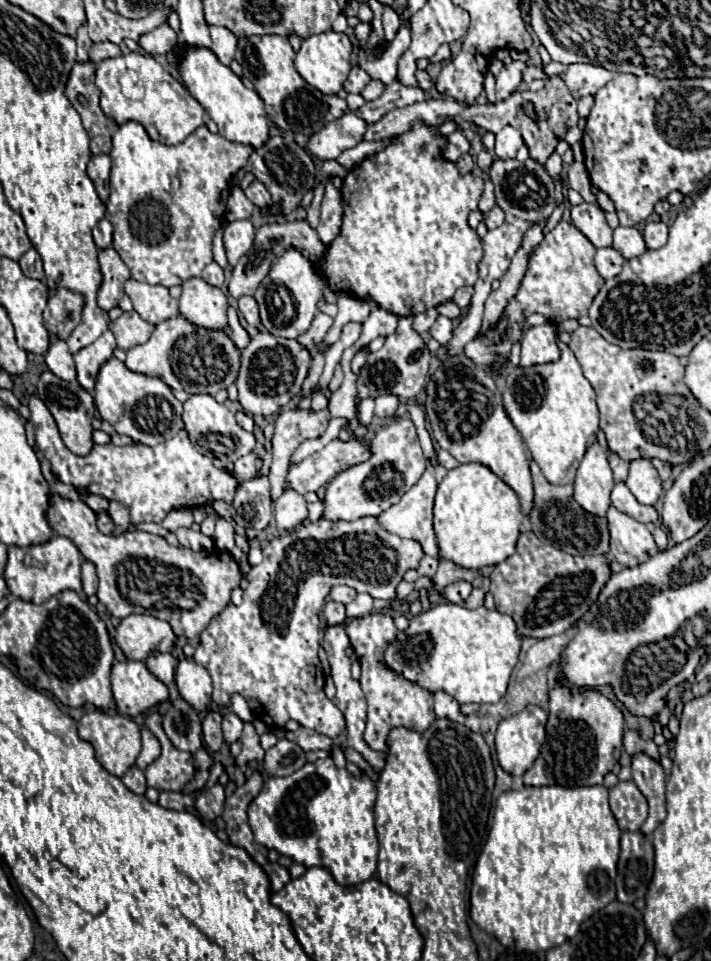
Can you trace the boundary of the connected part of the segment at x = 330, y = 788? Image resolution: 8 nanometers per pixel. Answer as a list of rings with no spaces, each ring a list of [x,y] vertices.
[[[332,757],[306,763],[290,777],[268,777],[248,807],[254,839],[304,867],[326,867],[336,883],[350,887],[374,877],[378,837],[374,827],[376,781],[364,771],[360,777],[338,769]]]

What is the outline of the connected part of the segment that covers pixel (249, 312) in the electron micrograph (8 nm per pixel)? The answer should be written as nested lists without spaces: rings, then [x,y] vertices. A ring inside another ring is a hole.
[[[240,297],[240,299],[238,299],[238,309],[240,309],[240,313],[244,315],[244,319],[246,319],[250,325],[260,327],[258,305],[256,305],[256,299],[254,299],[254,297]]]

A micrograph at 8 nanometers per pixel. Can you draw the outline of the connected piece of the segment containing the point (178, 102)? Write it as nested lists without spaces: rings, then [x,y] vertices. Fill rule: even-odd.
[[[128,53],[118,59],[104,59],[102,63],[98,63],[96,69],[96,85],[102,91],[100,107],[106,115],[114,117],[118,125],[130,119],[142,123],[148,135],[164,145],[178,145],[196,127],[204,125],[204,107],[186,91],[186,87],[178,79],[164,71],[164,67],[150,55]],[[128,75],[138,75],[138,85],[142,87],[140,93],[130,93]]]

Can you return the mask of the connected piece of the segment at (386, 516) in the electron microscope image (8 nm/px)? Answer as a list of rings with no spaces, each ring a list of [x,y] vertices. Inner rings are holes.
[[[430,465],[424,473],[424,477],[400,499],[400,503],[392,505],[390,509],[386,509],[384,513],[380,513],[376,519],[378,519],[378,525],[398,537],[404,537],[404,539],[414,539],[422,545],[424,553],[442,561],[440,557],[440,549],[438,549],[438,543],[436,543],[436,535],[434,535],[434,527],[432,527],[432,507],[434,507],[434,495],[436,495],[436,479],[434,479],[434,467]]]

